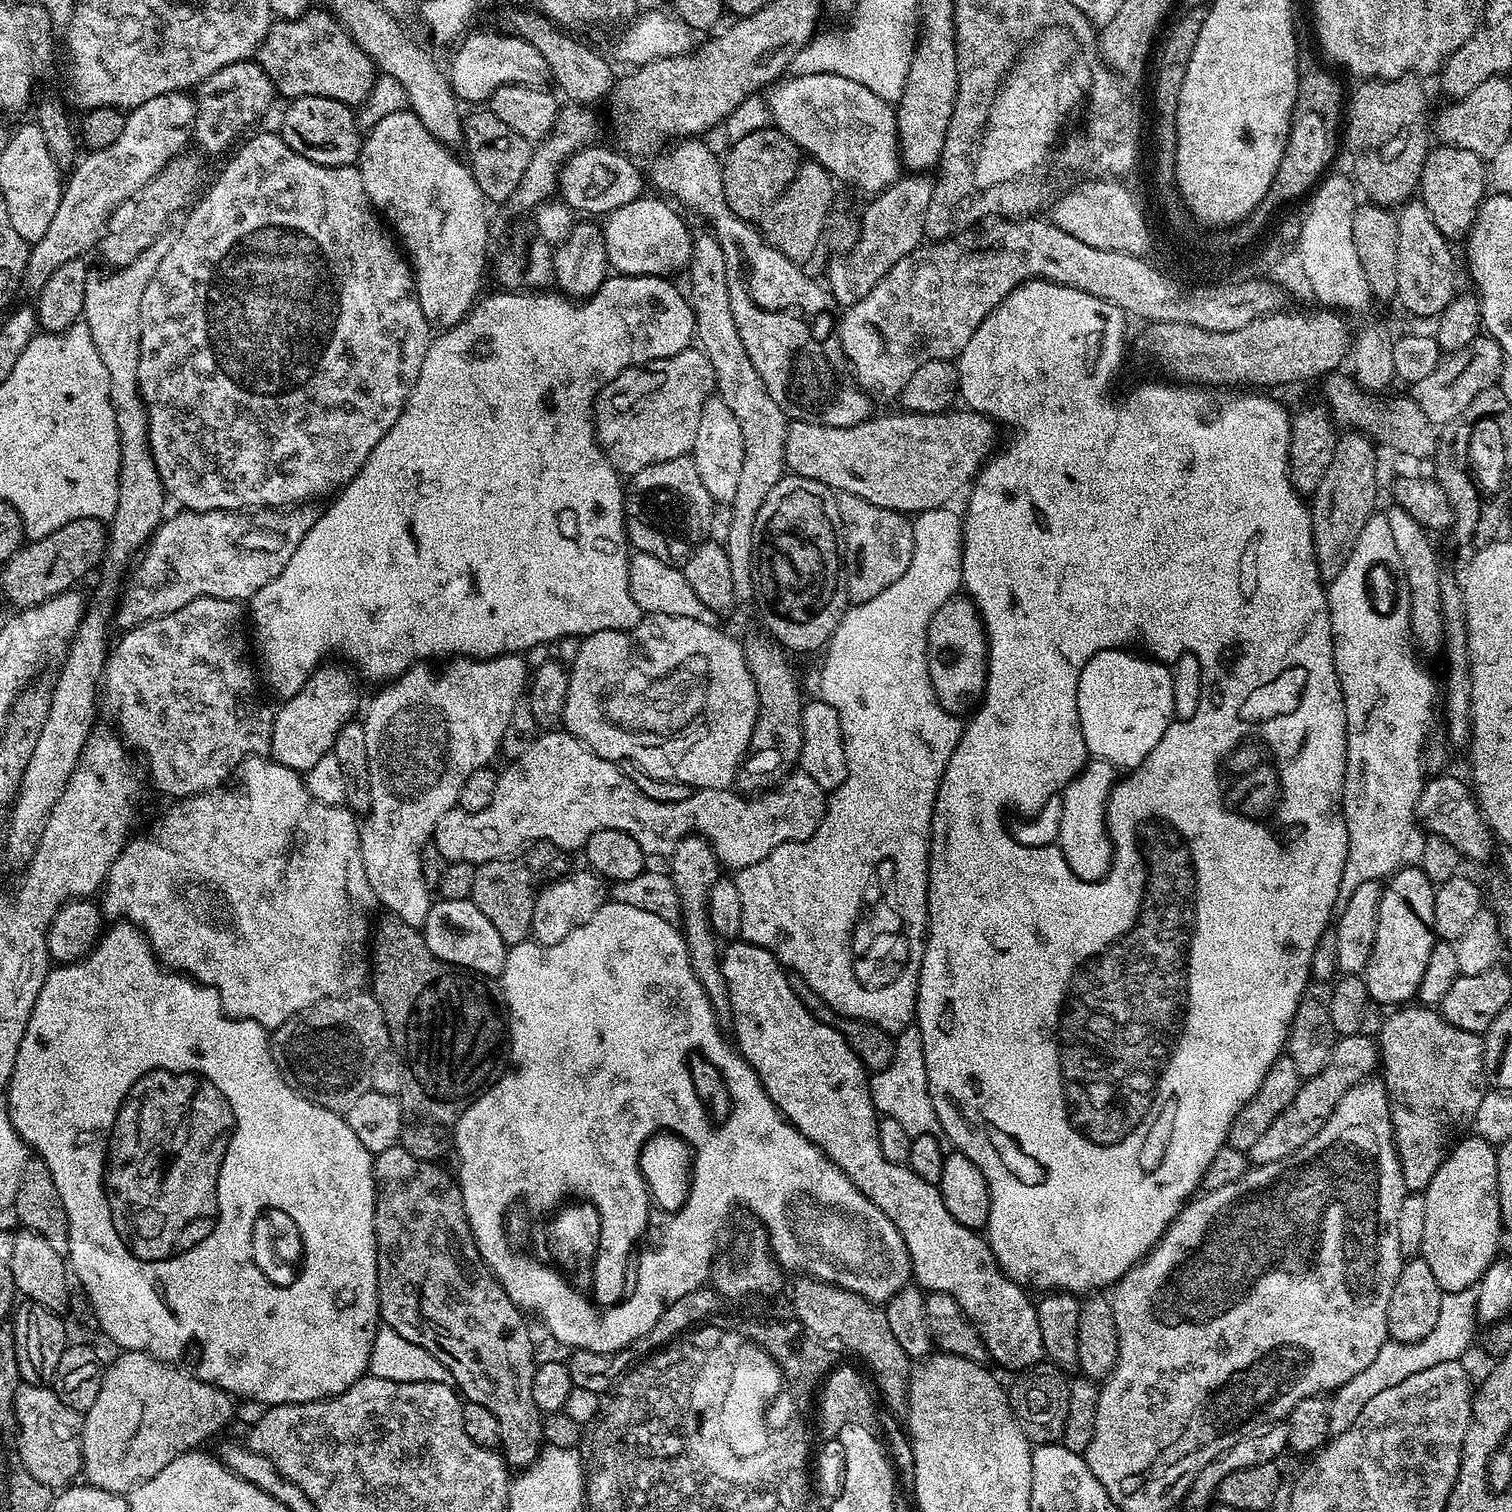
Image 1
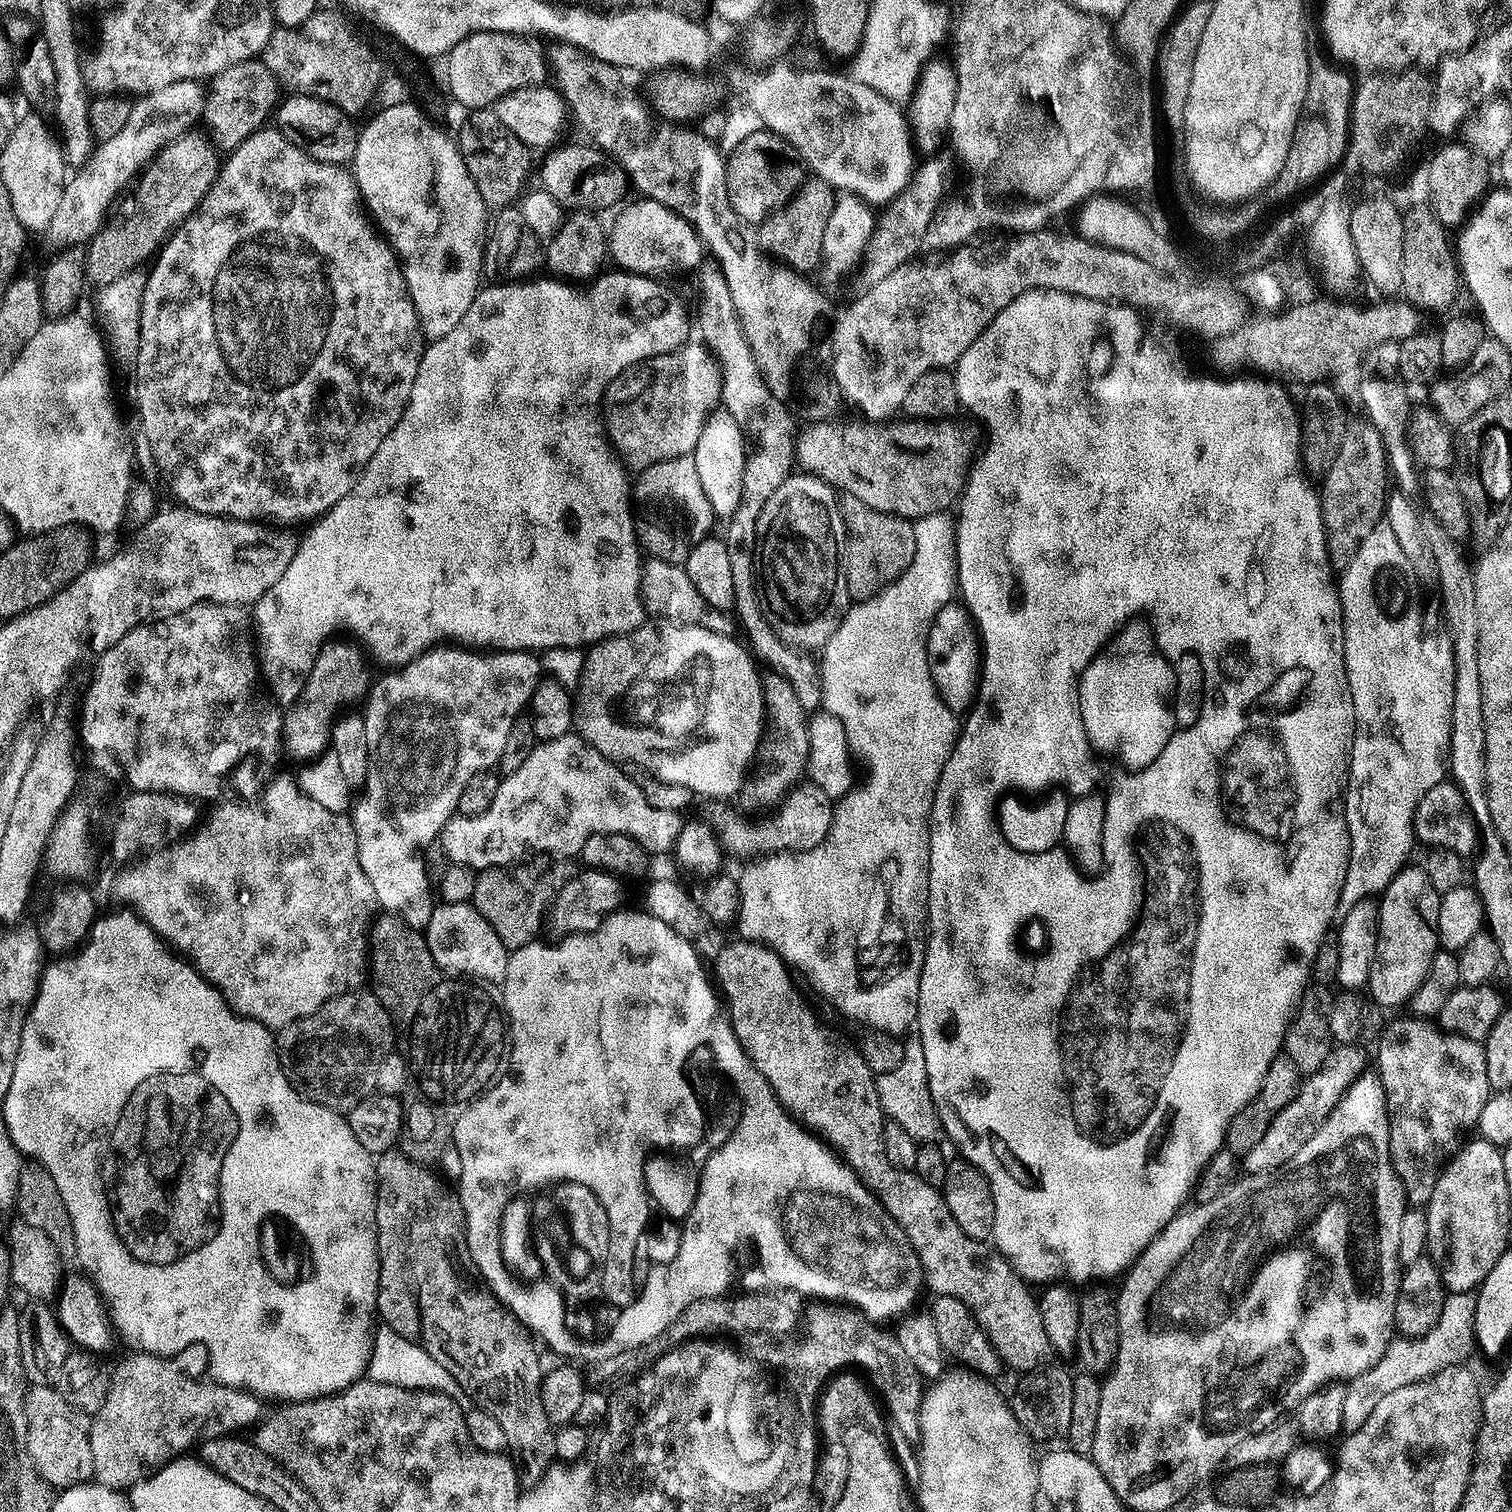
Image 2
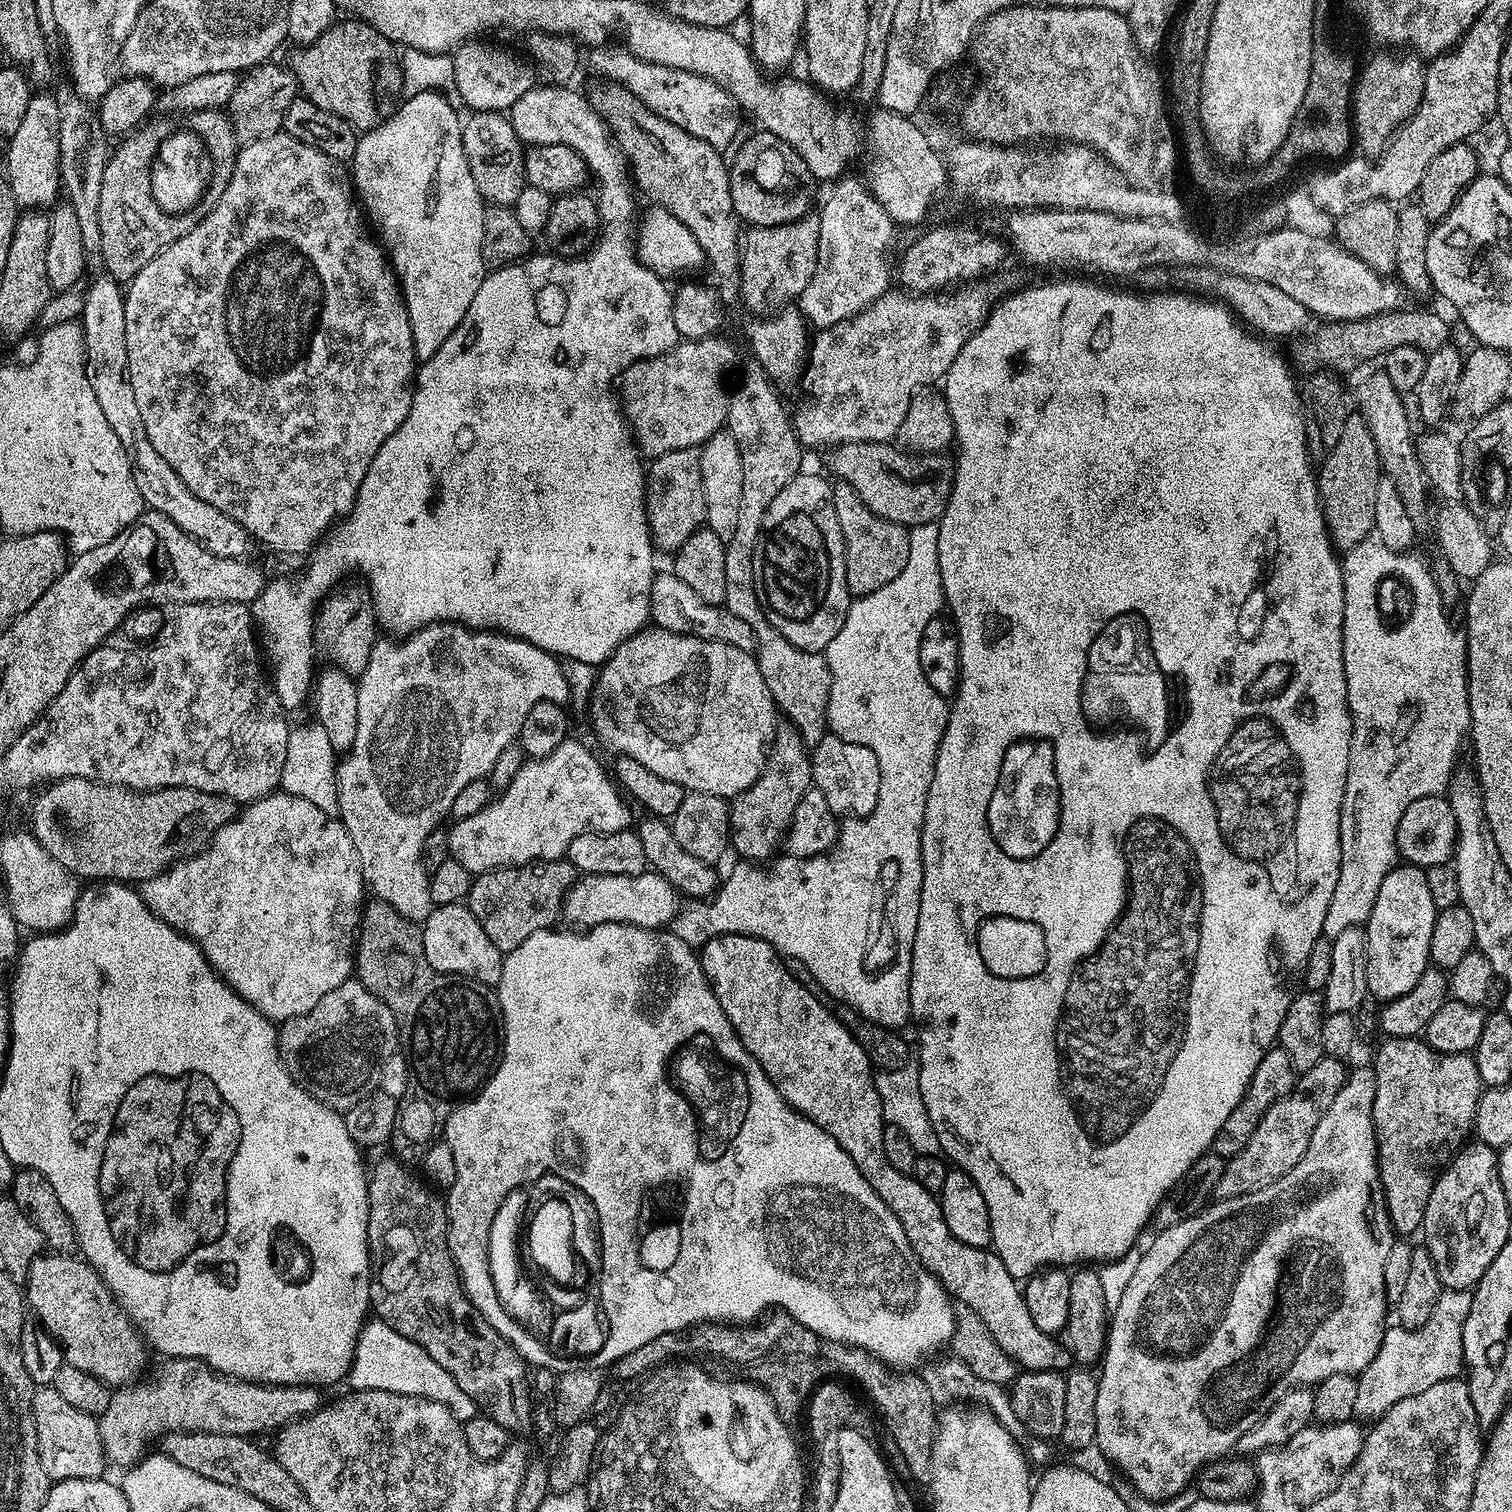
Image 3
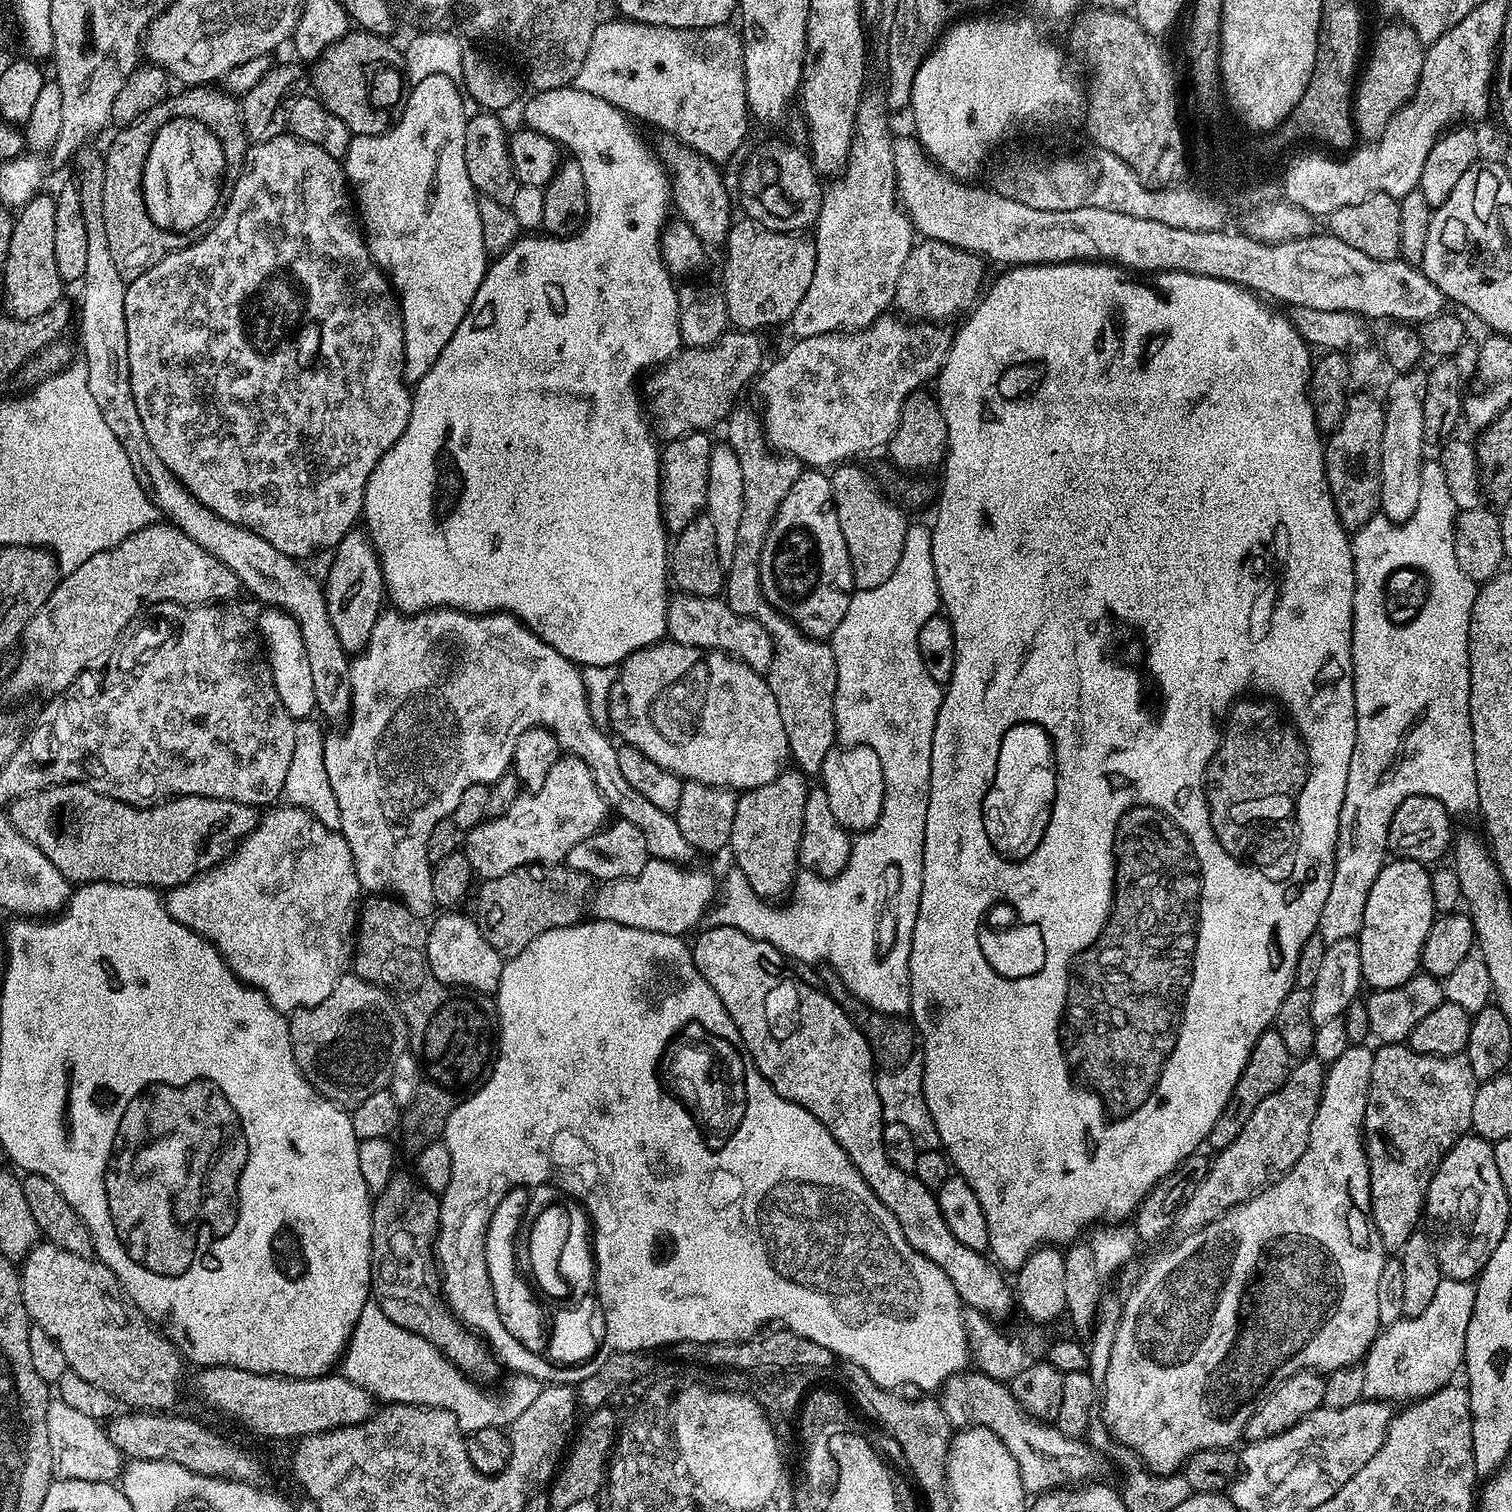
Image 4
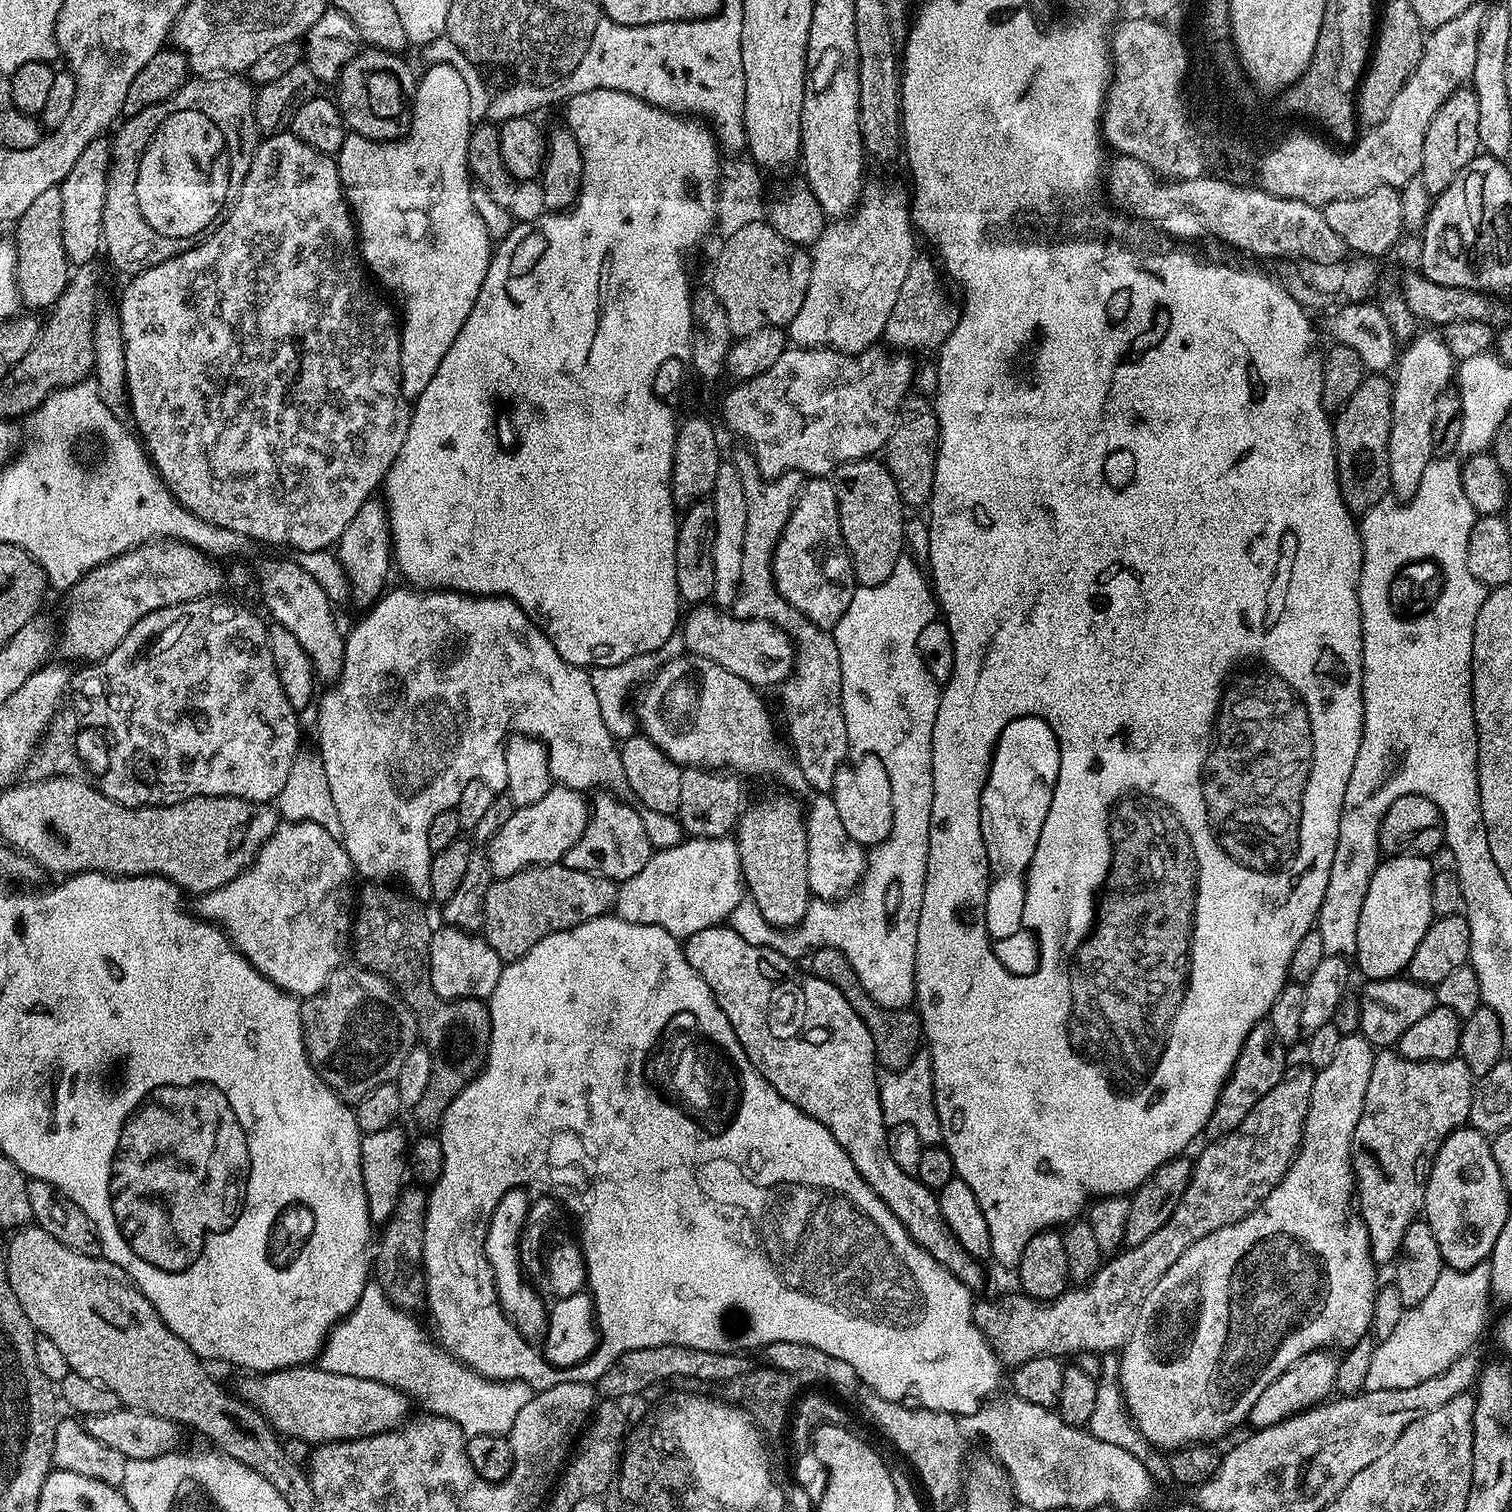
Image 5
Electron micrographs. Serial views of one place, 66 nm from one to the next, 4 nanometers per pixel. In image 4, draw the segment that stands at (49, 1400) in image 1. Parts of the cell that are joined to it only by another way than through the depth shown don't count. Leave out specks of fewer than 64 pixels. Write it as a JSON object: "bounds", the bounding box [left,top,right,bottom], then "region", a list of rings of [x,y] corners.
{"bounds":[46,1398,122,1484],"region":[[[58,1398],[48,1401],[46,1434],[50,1442],[53,1477],[111,1484],[121,1475],[122,1457],[114,1442],[110,1442],[105,1425],[94,1418],[86,1418],[86,1414],[66,1406],[66,1402]]]}

